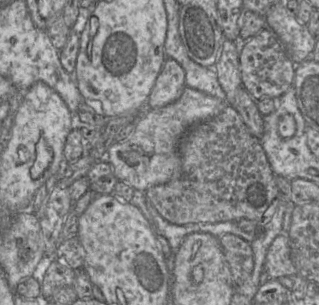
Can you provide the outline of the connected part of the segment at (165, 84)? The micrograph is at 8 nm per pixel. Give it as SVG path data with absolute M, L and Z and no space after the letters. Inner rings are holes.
M167 57L150 92L146 107L156 109L175 102L182 95L185 86L183 67L176 60Z

